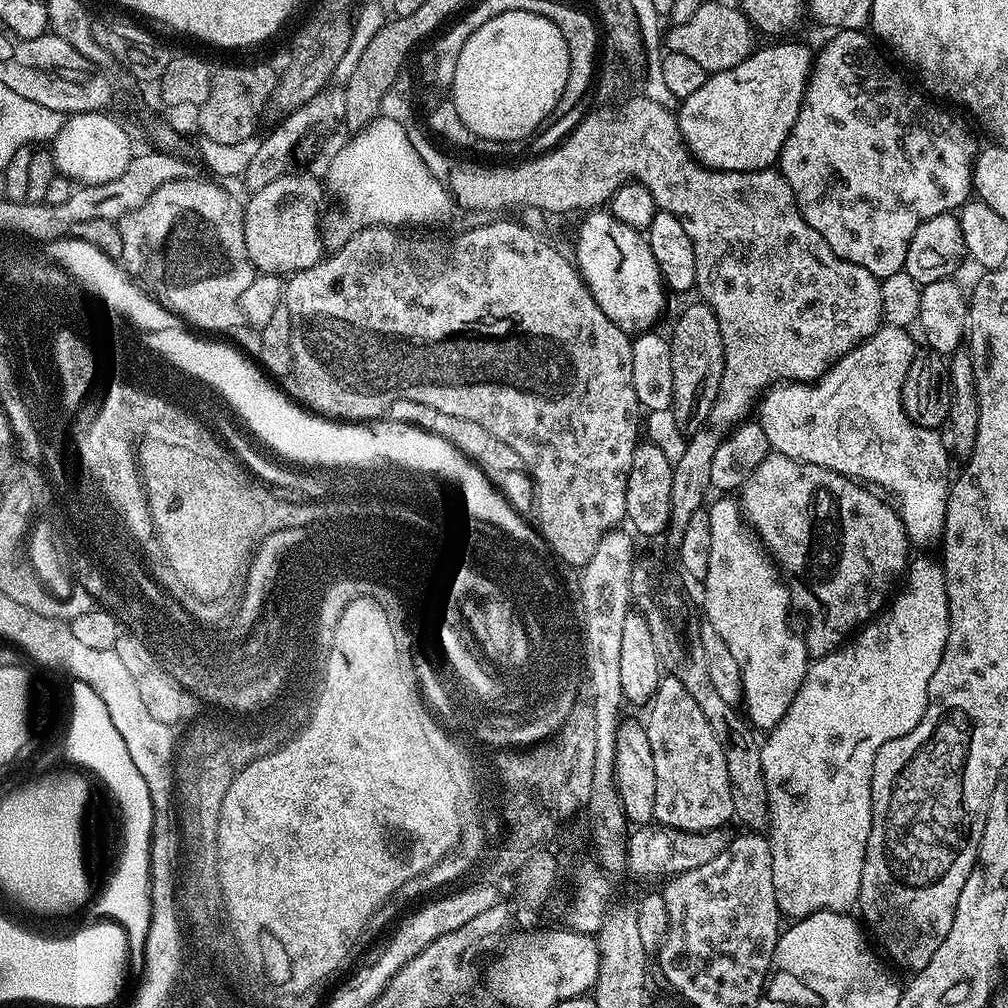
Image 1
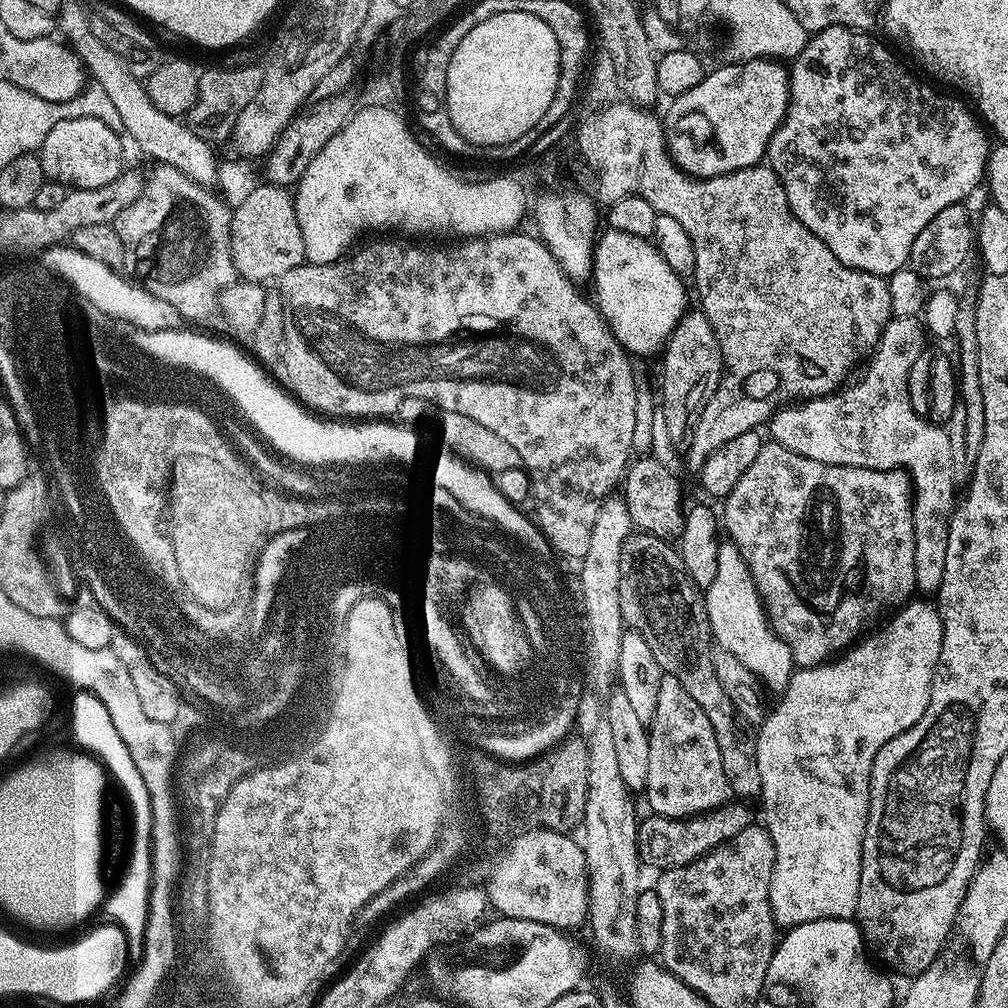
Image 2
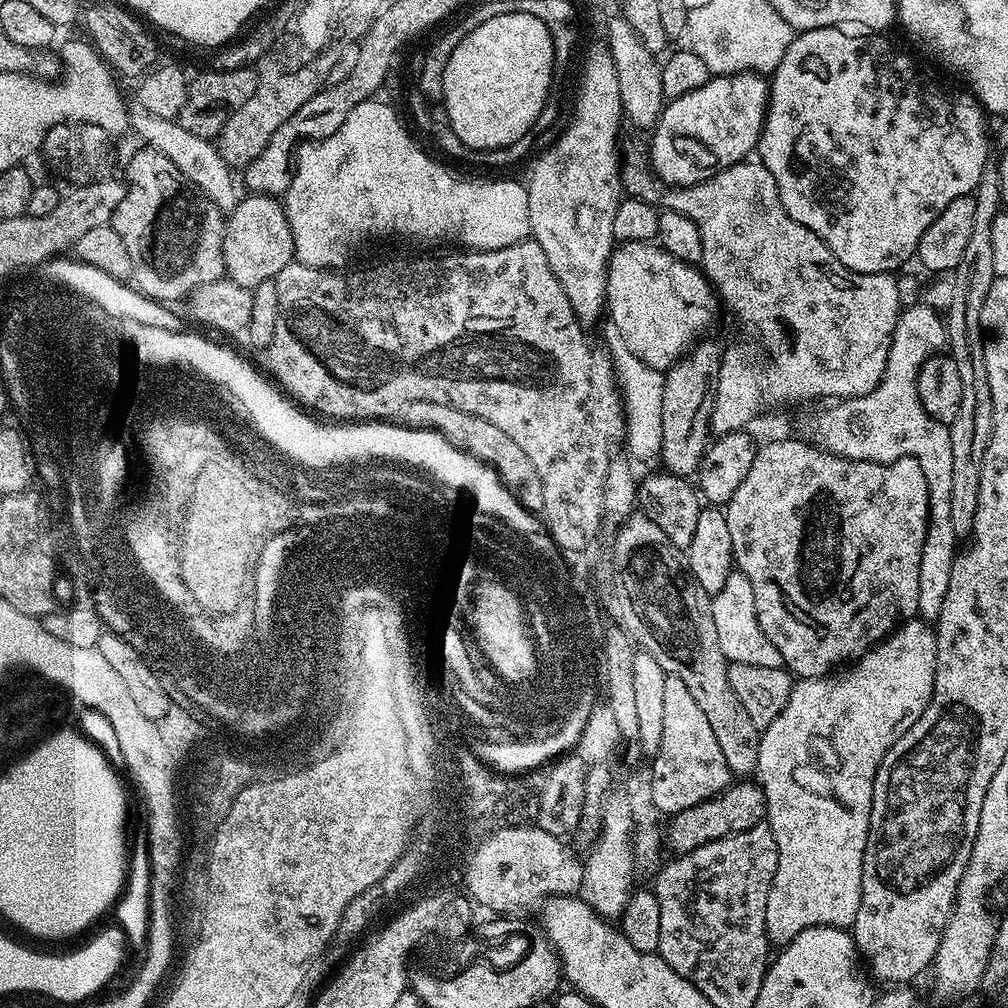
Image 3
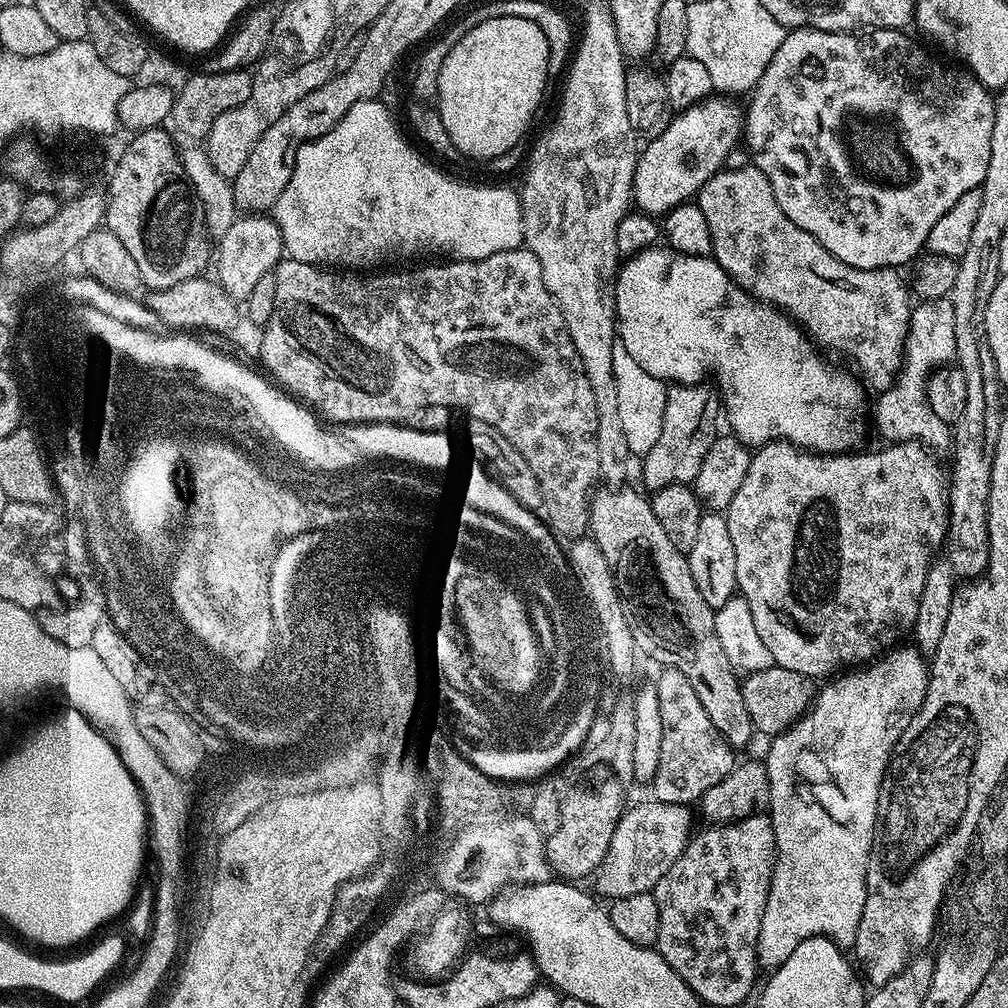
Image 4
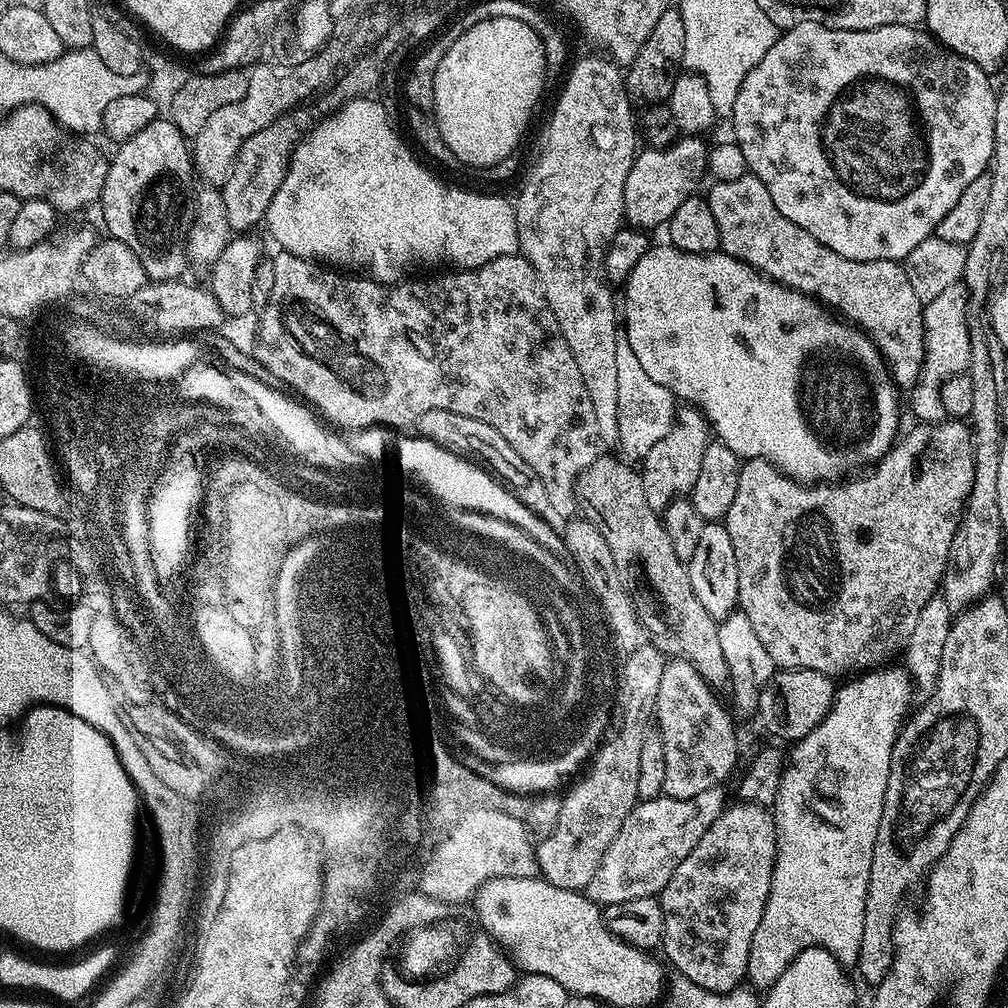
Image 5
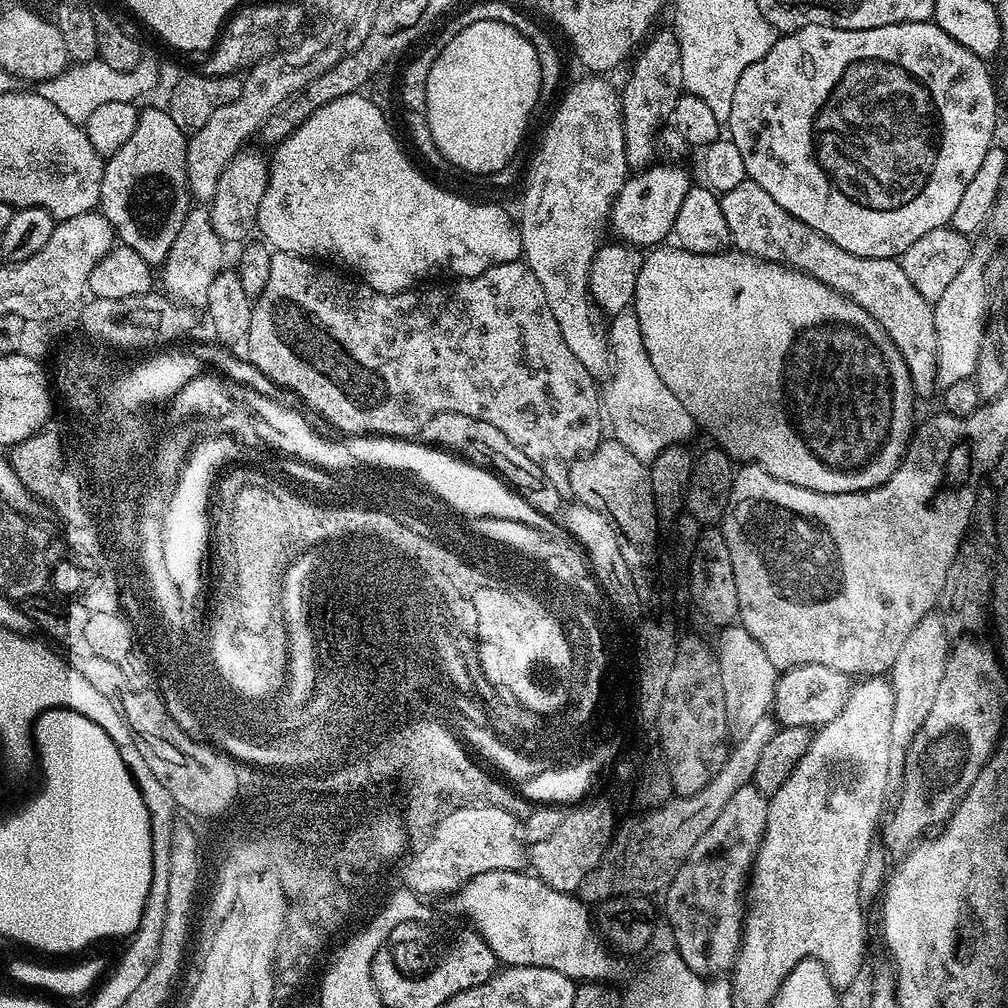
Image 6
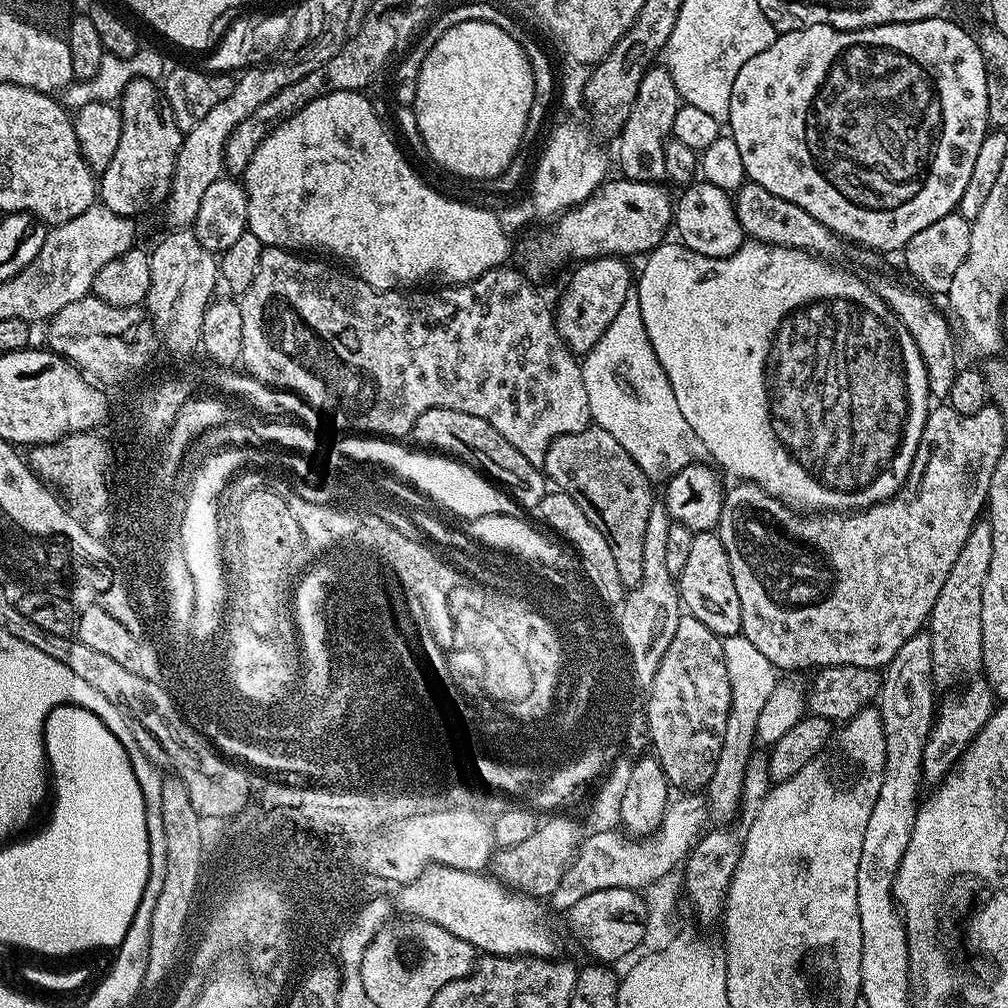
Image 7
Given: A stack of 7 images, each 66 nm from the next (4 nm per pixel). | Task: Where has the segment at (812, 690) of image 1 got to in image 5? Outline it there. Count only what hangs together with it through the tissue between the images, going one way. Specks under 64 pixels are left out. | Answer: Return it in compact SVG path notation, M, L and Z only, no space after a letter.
M881 666L859 678L852 678L849 684L840 684L836 690L836 696L832 699L832 708L826 714L824 721L810 734L795 741L791 745L792 753L786 756L784 773L780 779L780 789L776 795L774 815L776 817L776 861L772 871L770 882L770 894L762 914L762 922L758 922L758 930L754 930L754 942L750 946L748 955L747 983L756 990L767 990L773 982L782 978L786 966L794 962L794 958L802 950L807 948L824 948L839 964L845 966L855 965L858 958L858 950L862 946L862 922L866 914L866 898L868 897L868 883L870 882L870 866L872 865L872 851L874 842L878 838L878 822L882 818L882 802L886 794L886 782L890 778L890 766L892 765L892 751L896 745L896 738L900 735L900 729L909 715L908 703L914 697L914 685L905 669L897 666Z

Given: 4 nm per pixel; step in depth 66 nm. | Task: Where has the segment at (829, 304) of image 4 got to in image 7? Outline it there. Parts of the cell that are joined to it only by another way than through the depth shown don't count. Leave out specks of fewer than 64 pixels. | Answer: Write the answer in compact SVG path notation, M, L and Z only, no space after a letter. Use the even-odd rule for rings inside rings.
M751 182L741 184L735 189L734 203L736 217L745 237L753 241L777 248L800 248L803 252L813 254L828 254L824 252L832 252L836 248L838 237L835 232L830 231L822 222L818 222L818 218L806 214L802 206L794 206L794 202L786 202L786 198L778 198L762 186ZM884 280L881 284L875 285L876 293L883 298L885 304L893 309L900 321L910 330L918 350L922 354L922 362L926 366L926 378L928 379L928 391L931 399L936 402L947 401L950 394L950 386L954 386L954 378L958 371L956 364L956 348L958 352L958 342L952 338L952 330L948 326L949 317L939 312L923 291L904 292L900 296L900 288L892 280Z

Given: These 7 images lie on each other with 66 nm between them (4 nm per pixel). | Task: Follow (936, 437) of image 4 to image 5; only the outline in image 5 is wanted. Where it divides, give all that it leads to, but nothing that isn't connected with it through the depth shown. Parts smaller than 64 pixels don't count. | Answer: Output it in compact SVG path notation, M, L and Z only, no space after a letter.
M958 283L924 304L924 365L920 367L916 384L910 389L912 412L917 421L939 422L945 419L940 398L942 382L960 372L967 372L969 362L968 290L963 283Z

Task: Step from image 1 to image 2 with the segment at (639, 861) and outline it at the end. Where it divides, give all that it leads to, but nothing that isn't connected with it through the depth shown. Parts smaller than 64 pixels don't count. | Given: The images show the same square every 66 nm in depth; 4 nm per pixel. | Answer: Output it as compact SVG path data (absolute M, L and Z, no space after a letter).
M729 802L720 808L715 808L713 812L703 812L700 816L688 816L685 820L648 814L645 815L645 820L643 817L639 821L636 845L641 857L647 863L649 860L656 870L686 866L702 858L720 844L730 842L730 838L742 834L742 830L750 827L754 822L754 816L748 808L751 807L744 802Z

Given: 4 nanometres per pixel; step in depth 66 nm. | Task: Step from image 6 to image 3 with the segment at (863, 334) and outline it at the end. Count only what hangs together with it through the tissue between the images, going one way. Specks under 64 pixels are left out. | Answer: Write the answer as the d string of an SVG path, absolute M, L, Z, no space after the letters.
M639 240L620 242L613 247L612 257L608 260L606 312L618 334L626 338L626 346L630 346L630 350L642 358L646 366L667 370L677 363L697 343L698 337L704 334L699 332L706 331L715 322L716 304L718 305L718 293L703 271L697 265L674 258L674 254L661 248L659 243Z

